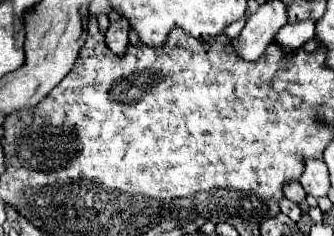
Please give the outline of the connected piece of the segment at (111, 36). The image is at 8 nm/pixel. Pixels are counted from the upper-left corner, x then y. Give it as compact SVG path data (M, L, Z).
M116 20L110 24L106 32L106 46L116 54L124 56L128 50L128 22L126 20Z

